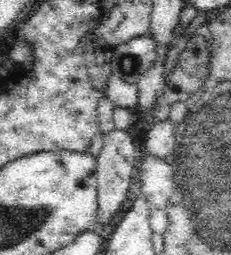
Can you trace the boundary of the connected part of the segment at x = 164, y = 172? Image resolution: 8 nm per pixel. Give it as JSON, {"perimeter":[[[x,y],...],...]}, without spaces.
{"perimeter":[[[144,155],[139,168],[141,194],[150,207],[165,209],[175,187],[175,176],[168,159]]]}

